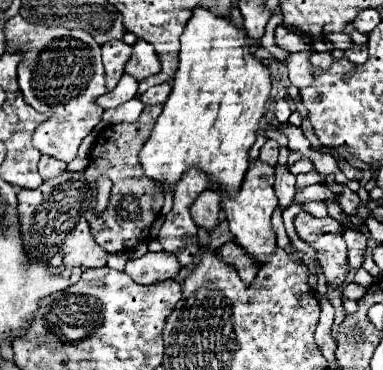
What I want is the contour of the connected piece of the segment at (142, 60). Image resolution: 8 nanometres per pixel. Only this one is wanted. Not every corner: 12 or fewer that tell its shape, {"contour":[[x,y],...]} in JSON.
{"contour":[[145,40],[133,46],[125,72],[141,82],[159,74],[155,48]]}

